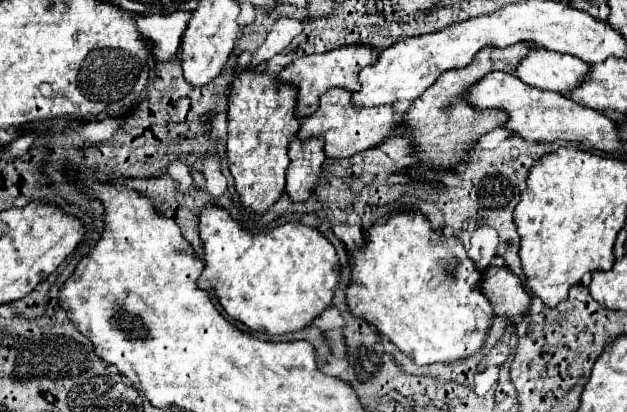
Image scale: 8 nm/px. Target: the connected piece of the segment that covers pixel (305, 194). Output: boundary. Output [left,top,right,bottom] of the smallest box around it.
[287,137,325,201]

